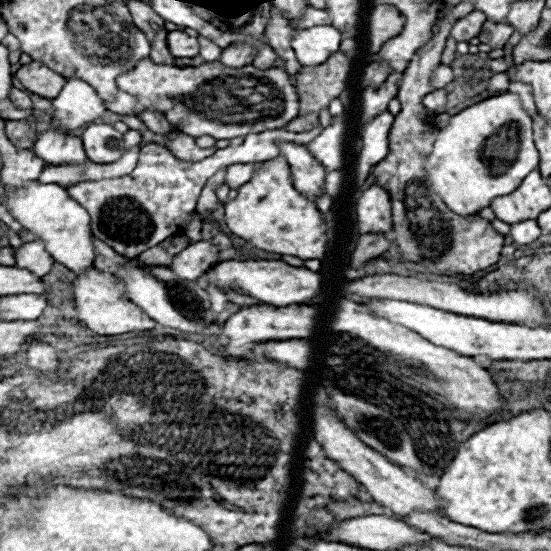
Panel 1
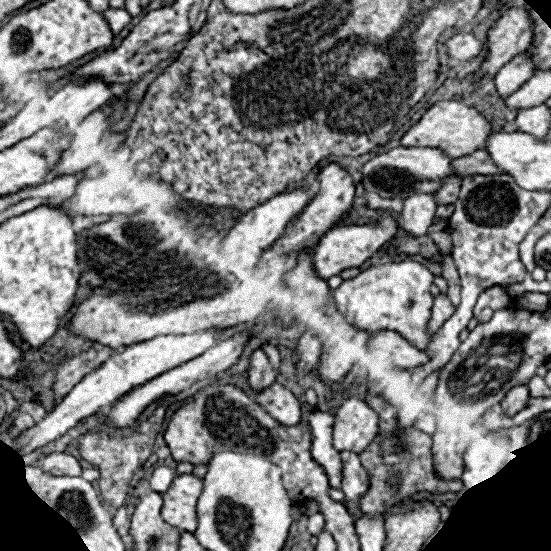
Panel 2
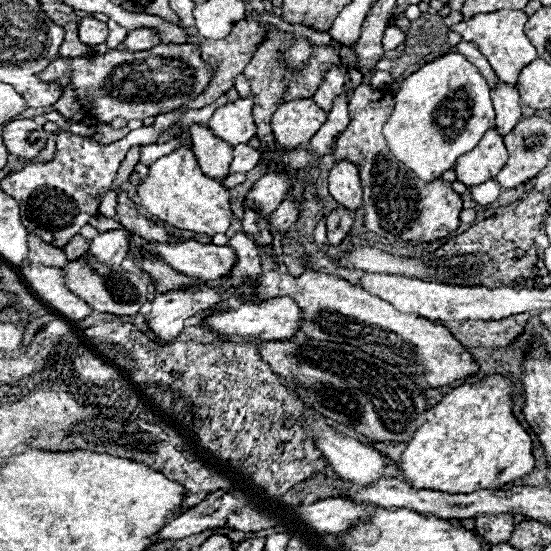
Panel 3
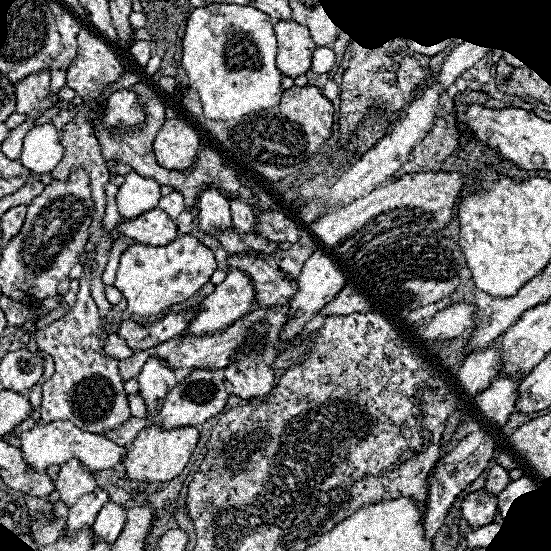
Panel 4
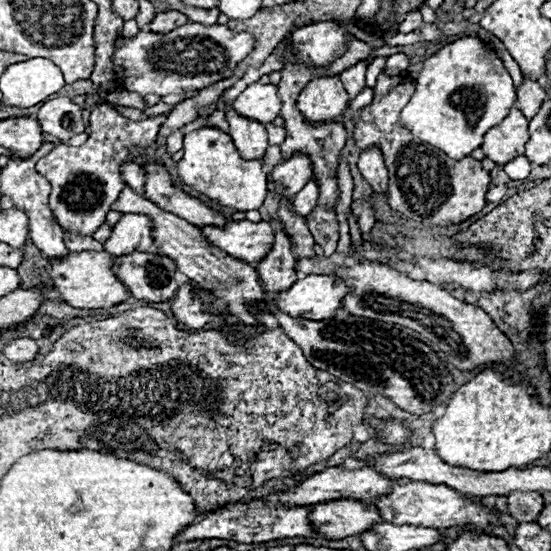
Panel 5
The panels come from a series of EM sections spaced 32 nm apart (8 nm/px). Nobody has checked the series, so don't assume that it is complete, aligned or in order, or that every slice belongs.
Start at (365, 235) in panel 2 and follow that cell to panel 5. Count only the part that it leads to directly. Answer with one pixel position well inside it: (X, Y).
(250, 242)

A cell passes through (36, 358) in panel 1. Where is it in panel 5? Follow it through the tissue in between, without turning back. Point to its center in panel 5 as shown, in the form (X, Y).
(23, 350)

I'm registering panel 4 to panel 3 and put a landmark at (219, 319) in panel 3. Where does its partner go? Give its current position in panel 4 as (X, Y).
(285, 331)

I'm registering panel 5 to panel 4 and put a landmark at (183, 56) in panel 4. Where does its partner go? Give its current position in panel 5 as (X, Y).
(434, 56)

